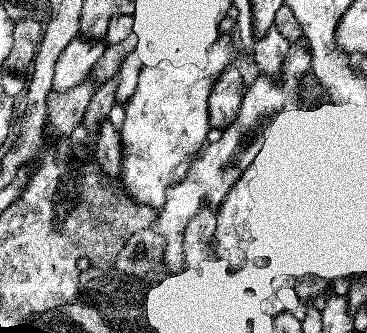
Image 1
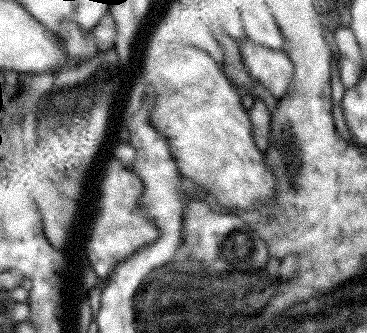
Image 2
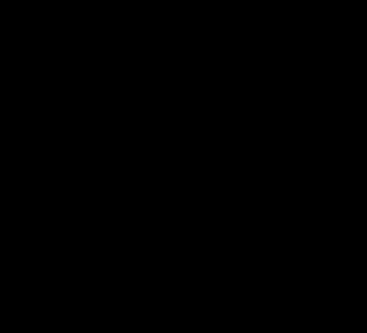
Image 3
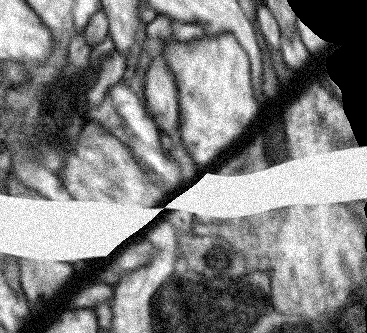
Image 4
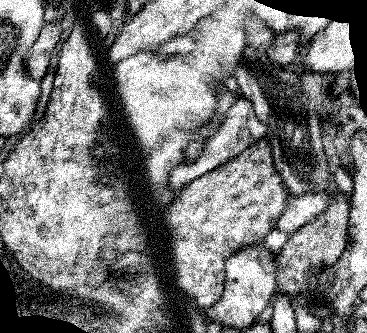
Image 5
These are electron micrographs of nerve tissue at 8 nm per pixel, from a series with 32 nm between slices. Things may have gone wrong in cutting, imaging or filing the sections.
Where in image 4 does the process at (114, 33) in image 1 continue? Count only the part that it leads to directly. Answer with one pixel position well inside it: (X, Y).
(267, 23)

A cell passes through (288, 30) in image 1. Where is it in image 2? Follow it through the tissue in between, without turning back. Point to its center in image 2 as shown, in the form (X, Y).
(106, 33)

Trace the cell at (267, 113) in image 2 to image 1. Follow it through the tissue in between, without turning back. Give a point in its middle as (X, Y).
(107, 151)

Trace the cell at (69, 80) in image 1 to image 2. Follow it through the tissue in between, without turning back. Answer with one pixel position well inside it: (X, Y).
(261, 29)

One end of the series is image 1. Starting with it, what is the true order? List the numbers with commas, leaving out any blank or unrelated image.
1, 4, 5, 2

